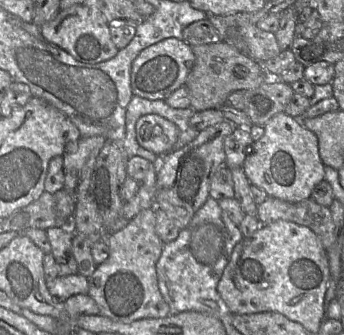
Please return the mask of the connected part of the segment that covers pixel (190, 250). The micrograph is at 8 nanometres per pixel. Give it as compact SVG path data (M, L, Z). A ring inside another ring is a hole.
M209 197L177 238L164 244L156 271L158 286L170 307L170 315L185 311L215 312L218 300L223 301L217 291L218 282L233 249L242 238L239 227L222 210L218 201Z

